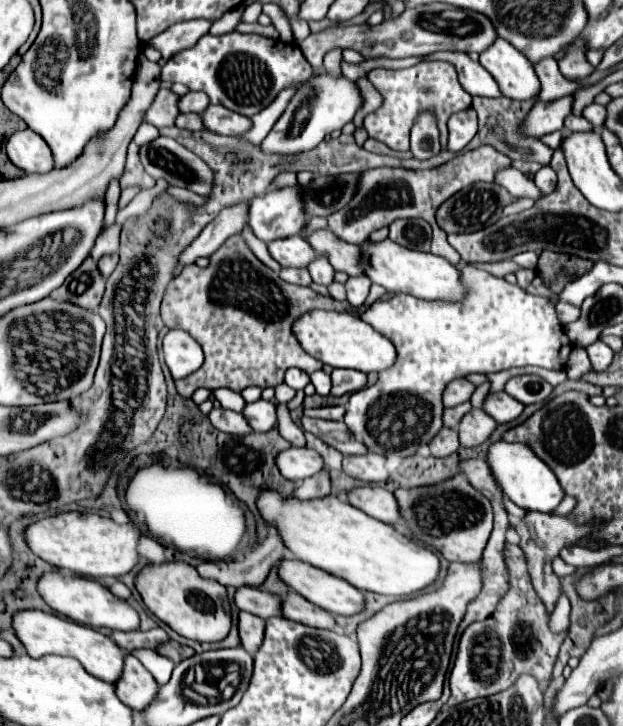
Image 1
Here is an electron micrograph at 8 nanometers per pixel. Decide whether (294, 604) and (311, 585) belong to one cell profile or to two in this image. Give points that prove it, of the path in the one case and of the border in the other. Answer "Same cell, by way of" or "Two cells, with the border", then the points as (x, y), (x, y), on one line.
Two cells, with the border (289, 588), (303, 595), (310, 603), (325, 609), (336, 617)

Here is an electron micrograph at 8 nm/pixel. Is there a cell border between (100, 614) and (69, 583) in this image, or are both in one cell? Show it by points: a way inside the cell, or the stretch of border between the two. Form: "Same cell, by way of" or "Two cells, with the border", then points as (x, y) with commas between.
Same cell, by way of (84, 600)

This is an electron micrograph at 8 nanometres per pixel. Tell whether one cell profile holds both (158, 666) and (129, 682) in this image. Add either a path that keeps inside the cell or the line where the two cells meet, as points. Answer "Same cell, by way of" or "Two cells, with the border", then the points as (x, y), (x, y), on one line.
Two cells, with the border (129, 653), (134, 655), (144, 665), (158, 682), (159, 686)

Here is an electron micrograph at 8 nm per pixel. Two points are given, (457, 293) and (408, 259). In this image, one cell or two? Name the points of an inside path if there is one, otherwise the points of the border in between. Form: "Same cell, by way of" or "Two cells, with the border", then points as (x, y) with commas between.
Same cell, by way of (428, 279)

